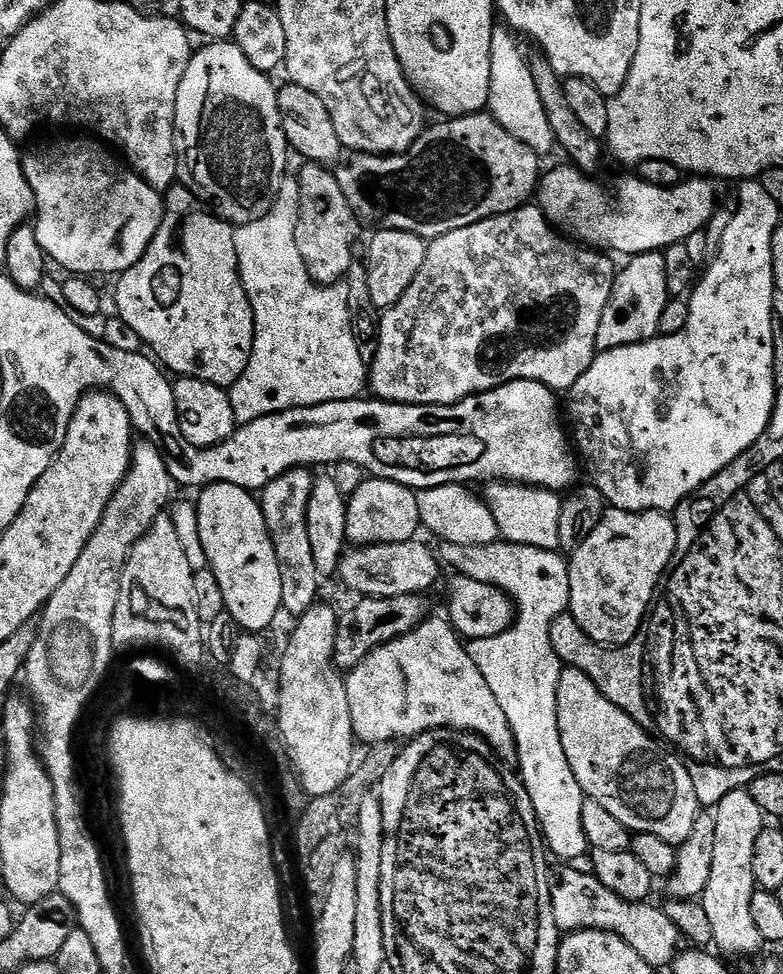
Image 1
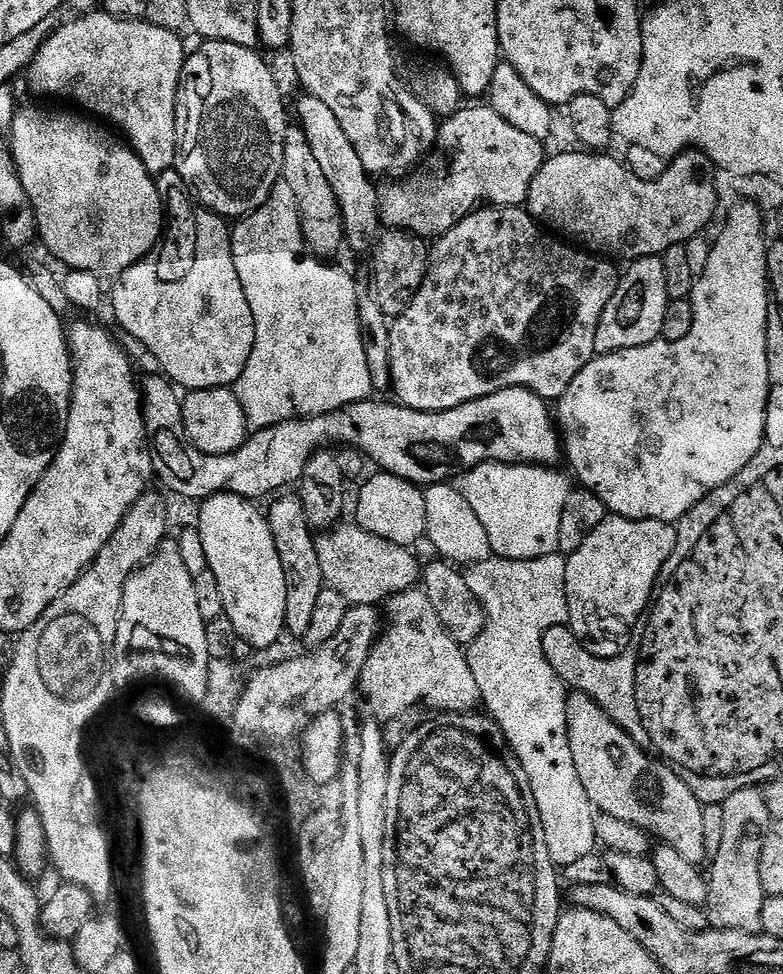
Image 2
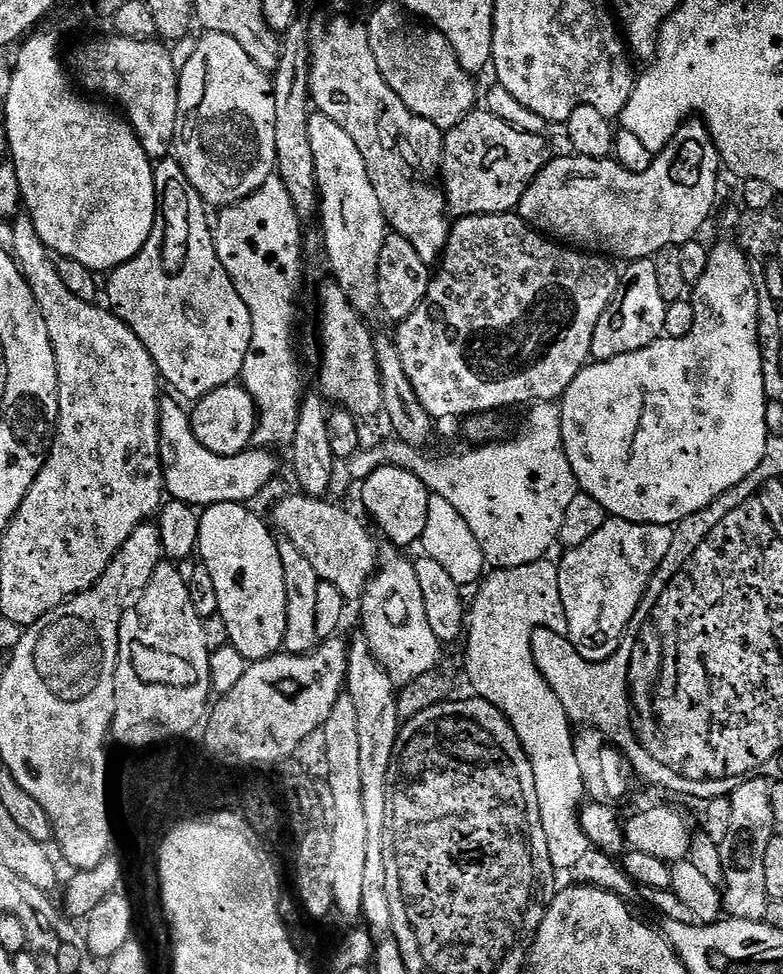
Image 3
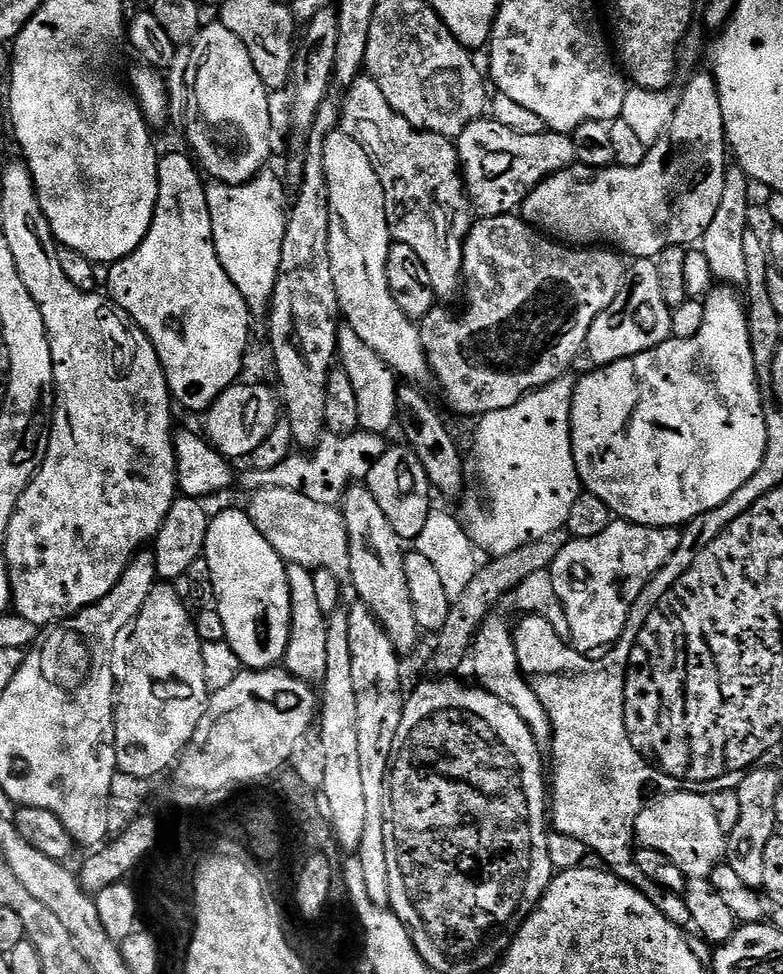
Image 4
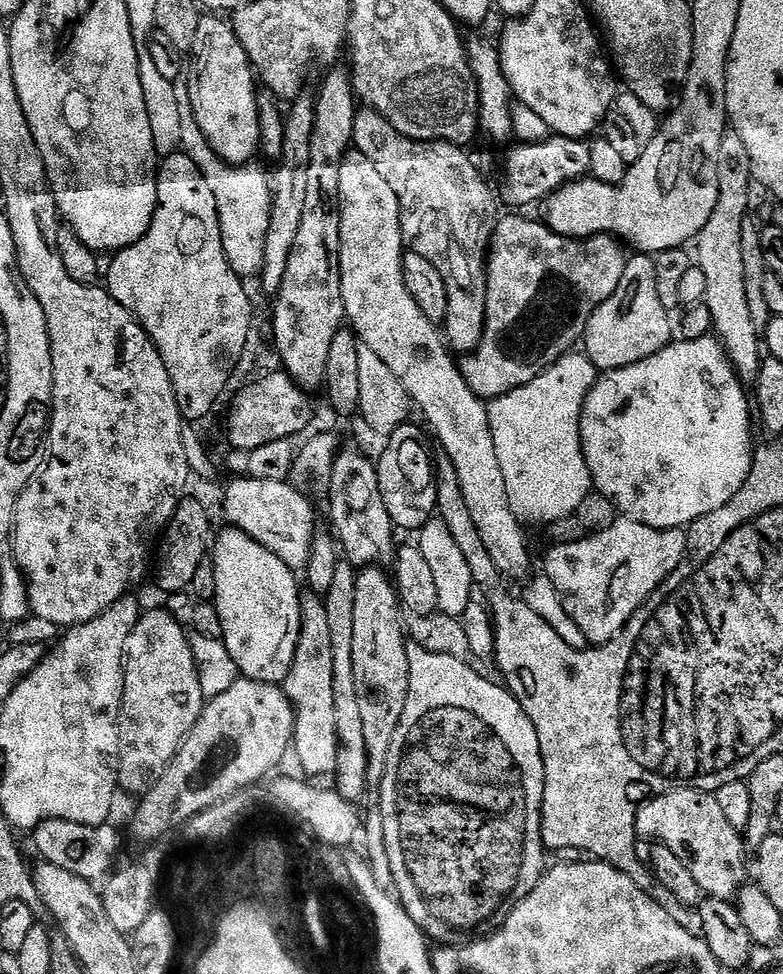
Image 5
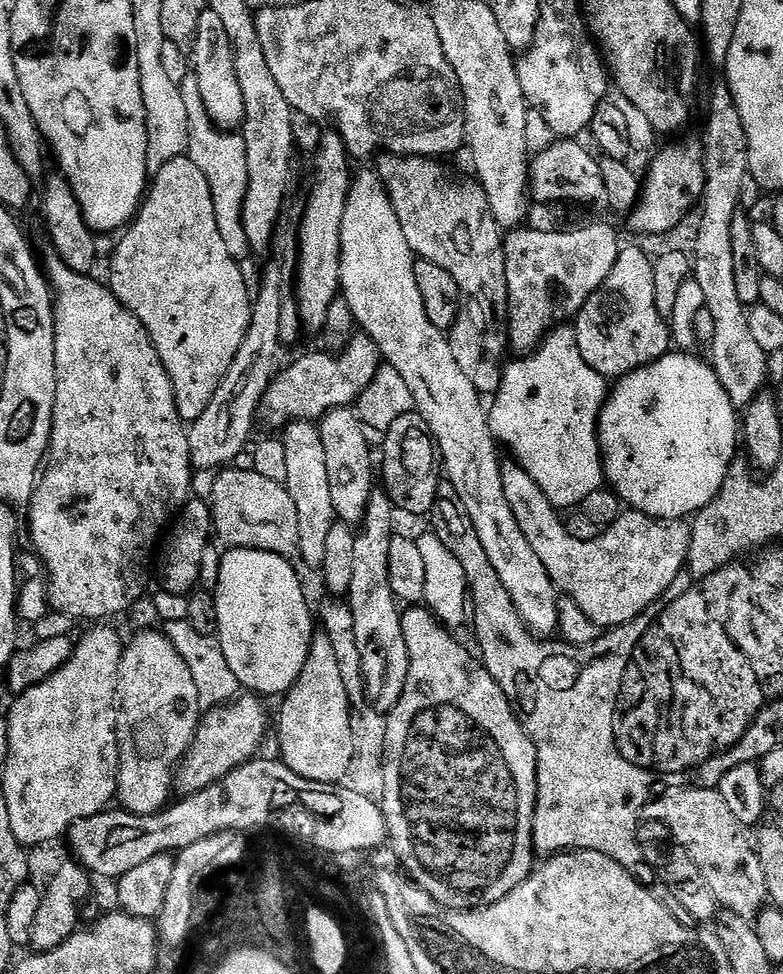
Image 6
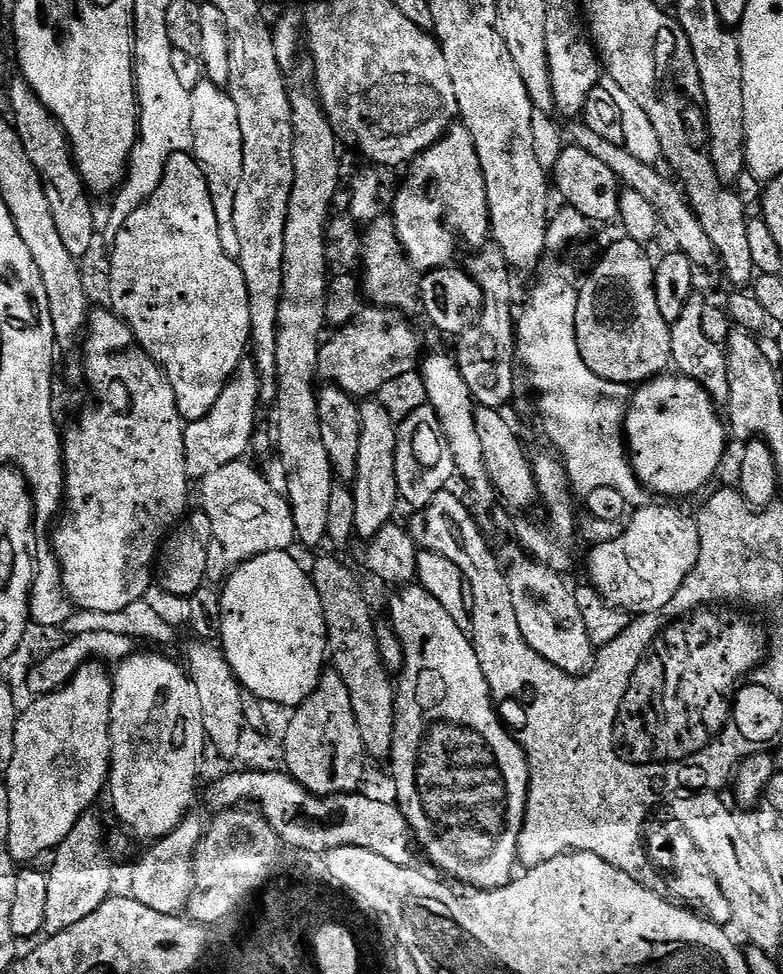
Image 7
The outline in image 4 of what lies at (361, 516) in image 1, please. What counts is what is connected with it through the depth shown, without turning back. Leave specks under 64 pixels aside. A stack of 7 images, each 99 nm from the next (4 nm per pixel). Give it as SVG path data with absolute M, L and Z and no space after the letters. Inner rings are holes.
M390 446L382 458L372 462L366 486L370 494L374 494L378 506L382 506L382 514L386 514L390 526L394 526L394 534L398 534L401 541L415 542L418 534L422 534L422 526L426 526L428 513L434 508L434 489L426 470L422 470L422 462L418 462L418 454L407 446Z

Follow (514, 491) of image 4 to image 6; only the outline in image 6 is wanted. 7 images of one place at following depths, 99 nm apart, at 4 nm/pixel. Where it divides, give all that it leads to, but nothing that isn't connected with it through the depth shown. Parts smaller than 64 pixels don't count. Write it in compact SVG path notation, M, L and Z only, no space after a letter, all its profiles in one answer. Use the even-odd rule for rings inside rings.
M557 326L544 337L535 352L525 355L523 359L509 363L504 368L504 377L500 389L494 394L496 400L487 409L488 424L492 427L492 435L501 445L512 451L511 459L538 482L542 494L557 510L575 509L590 494L601 491L605 487L604 460L600 457L600 411L608 398L610 384L605 377L599 376L584 361L576 345L575 327Z

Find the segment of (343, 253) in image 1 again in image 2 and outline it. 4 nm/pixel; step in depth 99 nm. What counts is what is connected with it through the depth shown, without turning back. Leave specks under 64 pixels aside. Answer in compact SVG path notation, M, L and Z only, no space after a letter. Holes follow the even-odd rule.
M289 126L284 135L282 179L286 186L290 186L296 199L300 229L304 241L308 243L309 253L317 258L332 258L332 255L346 244L344 220L340 217L338 198L334 198L334 186L326 182L326 174L322 174L322 166L318 166L318 158L314 158L306 142L306 134L298 126Z

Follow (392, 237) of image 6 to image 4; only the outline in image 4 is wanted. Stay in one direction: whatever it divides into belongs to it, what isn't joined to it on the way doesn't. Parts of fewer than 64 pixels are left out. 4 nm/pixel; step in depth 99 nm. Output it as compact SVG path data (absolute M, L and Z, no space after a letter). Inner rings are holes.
M342 130L331 132L324 143L324 169L326 170L326 182L330 190L330 270L334 273L334 290L338 290L338 302L340 303L340 315L346 321L347 327L354 330L354 334L358 334L358 338L362 338L362 342L366 342L366 346L370 346L370 350L374 350L384 361L388 367L396 373L397 377L406 379L413 385L423 385L424 379L429 379L430 369L428 367L428 359L422 350L422 338L417 321L412 320L406 314L402 314L402 306L398 306L398 302L394 302L394 294L390 294L390 282L386 278L387 259L390 258L390 250L394 243L390 230L388 229L388 215L386 214L386 198L382 190L382 182L378 178L378 174L374 174L374 166L370 162L370 158L366 158L366 150L362 146L358 146L358 142L354 142L354 138L350 138L350 134L346 134Z

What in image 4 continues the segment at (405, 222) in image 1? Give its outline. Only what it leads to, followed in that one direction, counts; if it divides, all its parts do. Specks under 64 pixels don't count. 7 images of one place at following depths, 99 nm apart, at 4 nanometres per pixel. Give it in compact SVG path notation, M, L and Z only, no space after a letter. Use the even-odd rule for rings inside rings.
M481 118L470 122L460 136L455 137L456 153L460 159L460 170L464 177L464 187L469 200L477 209L481 208L484 216L506 216L515 213L524 199L547 176L552 176L558 170L568 168L577 163L574 154L574 142L566 132L549 132L535 136L534 134L518 134L510 130L510 126L502 126L491 118Z

